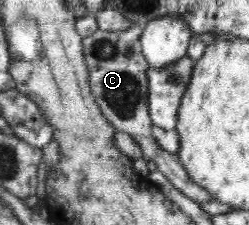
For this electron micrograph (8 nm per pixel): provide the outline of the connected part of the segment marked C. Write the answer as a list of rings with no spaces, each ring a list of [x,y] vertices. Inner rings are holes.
[[[133,24],[125,31],[109,32],[98,29],[93,35],[83,38],[83,55],[89,68],[91,93],[107,121],[113,124],[115,131],[128,133],[139,145],[142,150],[142,158],[146,163],[149,160],[155,161],[157,170],[161,171],[174,187],[187,197],[199,204],[211,201],[211,194],[189,178],[189,172],[183,169],[179,156],[163,150],[153,137],[154,123],[148,106],[147,69],[150,66],[142,54],[140,44],[142,33],[143,27]]]

